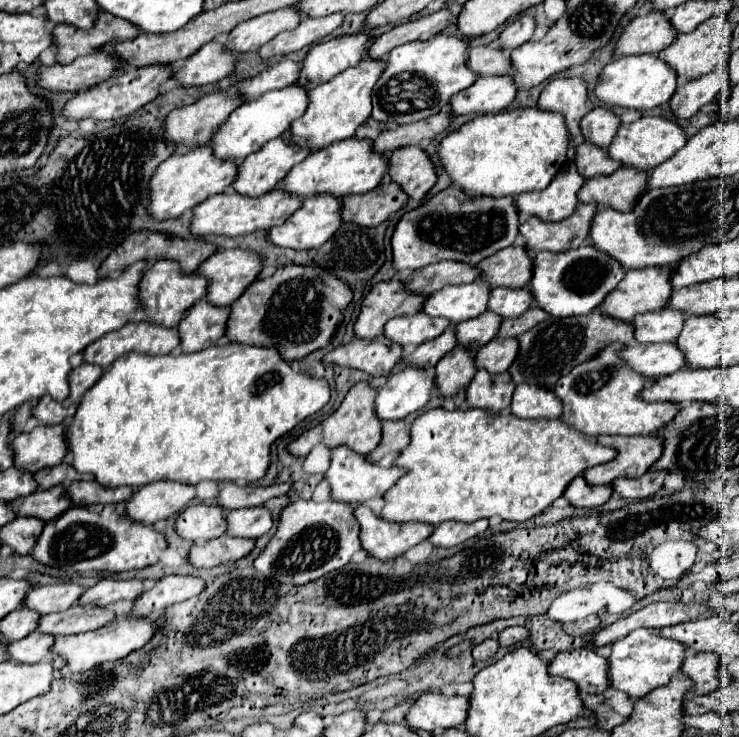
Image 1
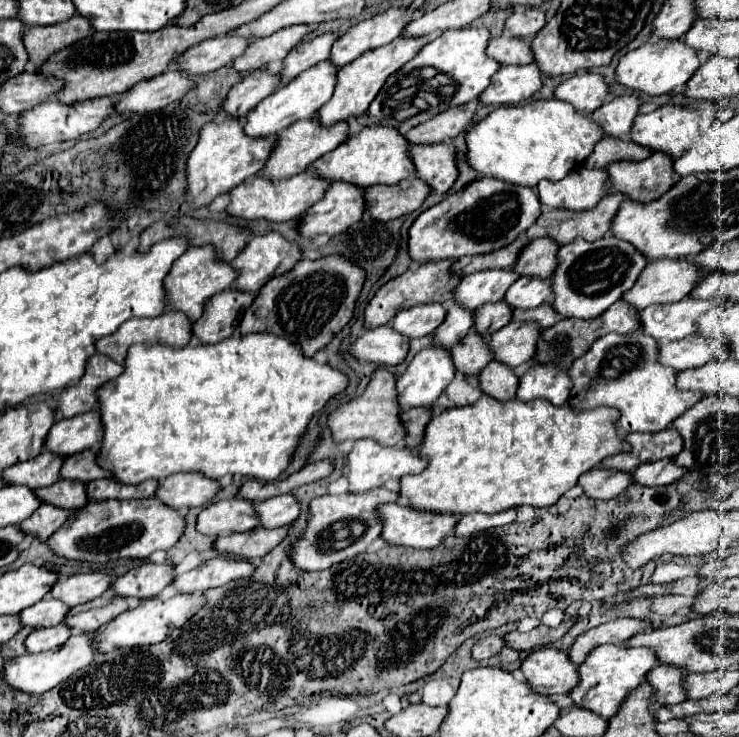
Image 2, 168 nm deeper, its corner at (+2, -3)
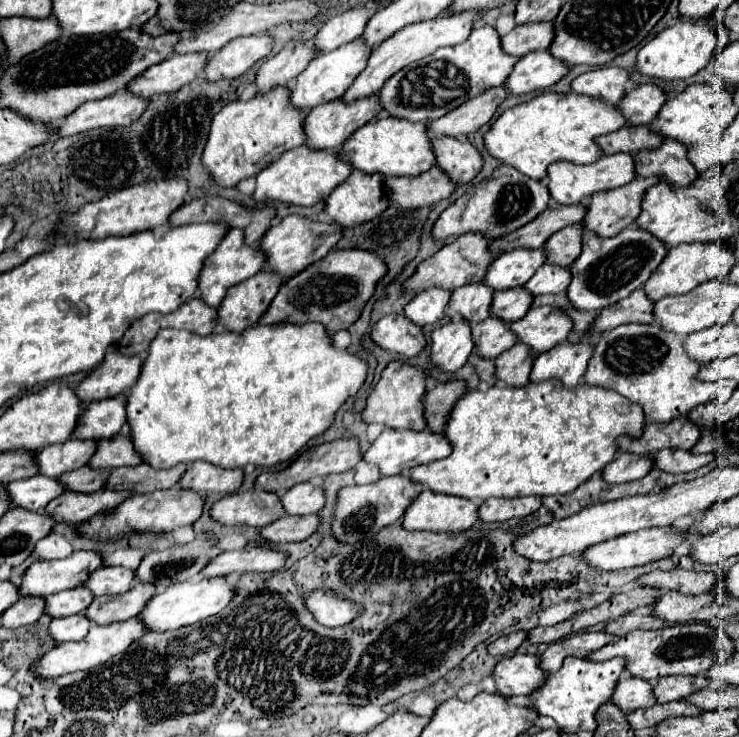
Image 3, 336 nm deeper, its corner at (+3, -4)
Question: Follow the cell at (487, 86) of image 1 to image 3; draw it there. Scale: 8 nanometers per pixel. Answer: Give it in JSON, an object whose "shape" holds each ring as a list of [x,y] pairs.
{"shape":[[[547,50],[529,52],[515,66],[505,80],[507,92],[521,96],[535,90],[545,90],[567,74],[567,66],[555,60]]]}

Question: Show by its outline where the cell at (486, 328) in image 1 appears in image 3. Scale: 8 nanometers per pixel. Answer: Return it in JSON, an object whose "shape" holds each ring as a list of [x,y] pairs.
{"shape":[[[515,288],[513,292],[493,292],[493,302],[491,302],[491,314],[501,318],[503,322],[511,324],[519,318],[523,318],[529,310],[533,296],[525,292],[525,288]]]}

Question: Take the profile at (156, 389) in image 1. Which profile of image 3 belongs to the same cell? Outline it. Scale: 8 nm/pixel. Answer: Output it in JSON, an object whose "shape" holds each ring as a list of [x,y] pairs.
{"shape":[[[273,324],[273,326],[251,326],[243,332],[213,332],[209,336],[197,336],[189,334],[185,330],[161,330],[155,340],[151,340],[147,358],[141,366],[141,374],[135,382],[135,386],[125,394],[127,396],[127,424],[129,424],[129,438],[133,442],[135,452],[143,458],[145,464],[149,464],[155,470],[173,468],[177,464],[189,464],[195,460],[205,460],[219,468],[243,468],[247,464],[271,468],[289,460],[295,460],[307,444],[323,434],[337,412],[337,408],[357,390],[361,388],[367,374],[367,364],[349,354],[347,350],[335,350],[331,346],[331,338],[325,334],[325,328],[321,324],[305,324],[305,326],[293,326],[293,324]]]}

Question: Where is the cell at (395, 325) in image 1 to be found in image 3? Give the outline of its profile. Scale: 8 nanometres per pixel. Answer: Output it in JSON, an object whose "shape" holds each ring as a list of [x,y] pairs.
{"shape":[[[429,288],[425,292],[419,292],[405,308],[403,316],[409,318],[419,328],[425,328],[429,324],[437,324],[443,318],[443,310],[449,302],[451,292],[445,292],[441,288]]]}

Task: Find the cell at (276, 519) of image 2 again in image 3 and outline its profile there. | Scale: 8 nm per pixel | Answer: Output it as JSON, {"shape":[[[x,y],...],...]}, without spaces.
{"shape":[[[311,482],[305,484],[295,484],[289,488],[281,498],[283,510],[287,516],[305,516],[305,514],[317,514],[323,504],[325,496],[319,486],[313,486]]]}

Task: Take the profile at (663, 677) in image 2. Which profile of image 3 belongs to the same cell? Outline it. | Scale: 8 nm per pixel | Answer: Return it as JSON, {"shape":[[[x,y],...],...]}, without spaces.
{"shape":[[[625,676],[617,682],[615,694],[611,698],[623,712],[633,712],[639,708],[651,708],[657,704],[653,694],[653,684],[637,676]]]}

